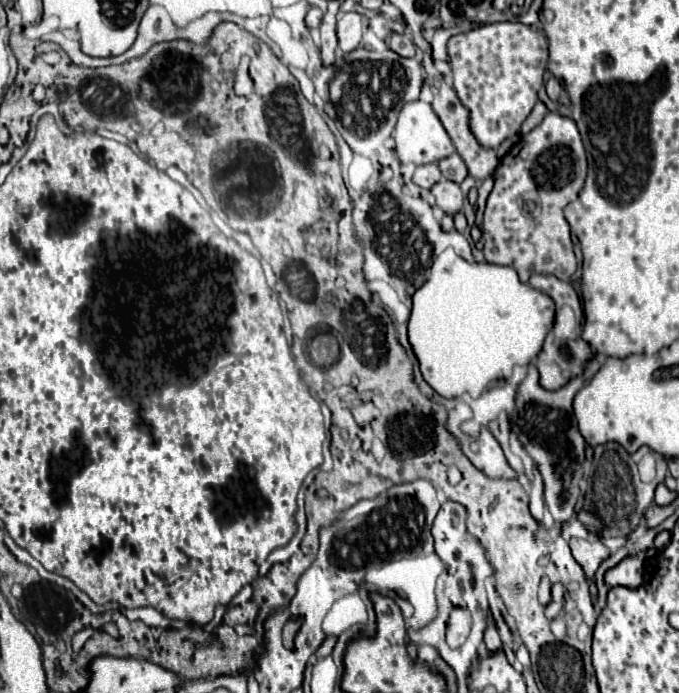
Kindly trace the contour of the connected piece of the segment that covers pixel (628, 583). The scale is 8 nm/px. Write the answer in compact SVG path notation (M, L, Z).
M627 557L617 567L605 573L605 581L611 587L629 587L635 589L643 581L643 561L639 557Z

